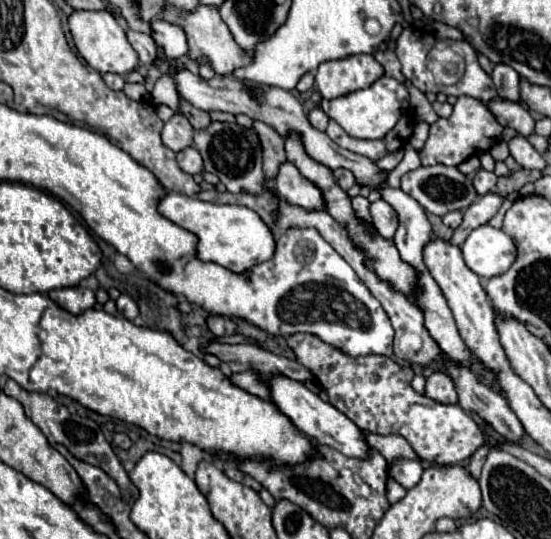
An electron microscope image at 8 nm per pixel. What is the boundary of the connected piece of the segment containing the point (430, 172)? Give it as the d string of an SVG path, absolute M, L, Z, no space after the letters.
M434 165L434 167L420 167L416 171L410 171L402 177L402 191L408 193L410 197L414 197L428 213L432 215L444 215L448 211L454 209L464 209L470 203L474 203L478 199L472 181L462 175L456 167L446 167L446 165Z

